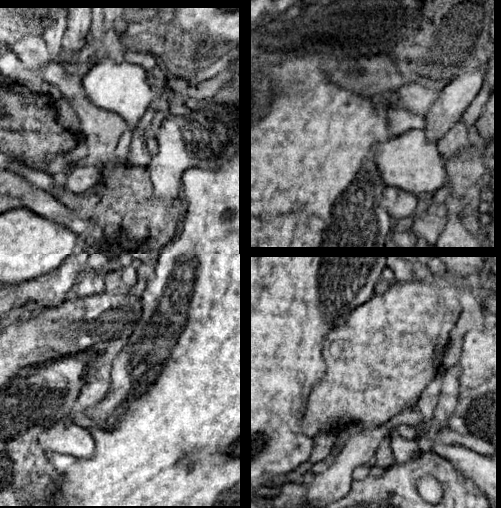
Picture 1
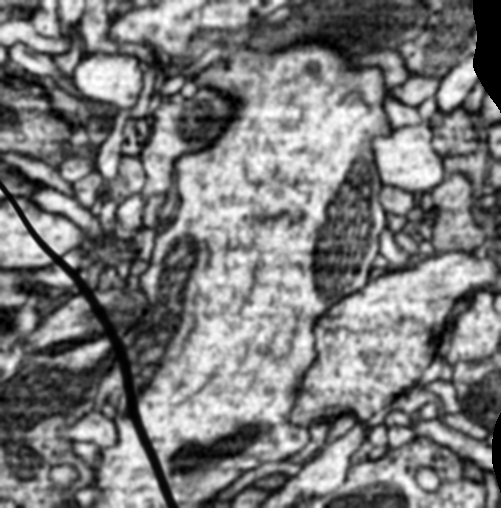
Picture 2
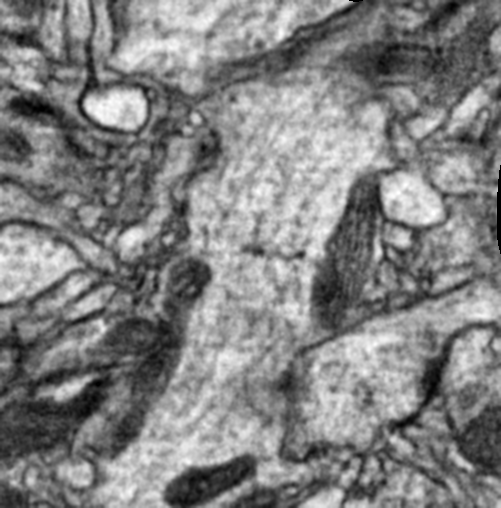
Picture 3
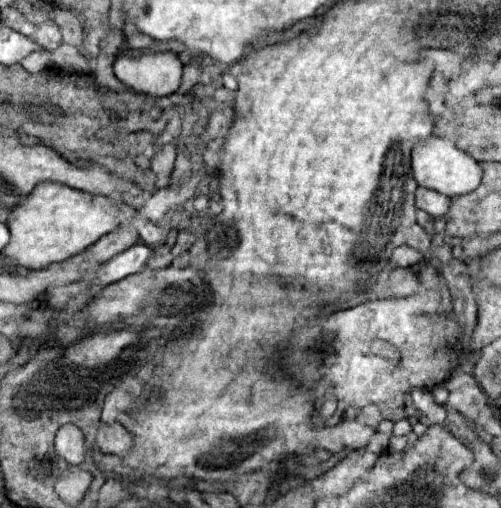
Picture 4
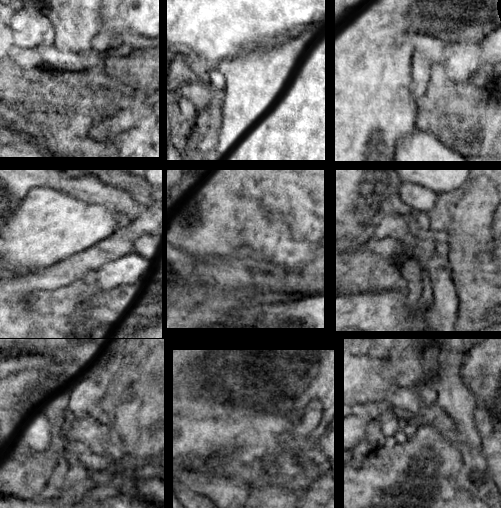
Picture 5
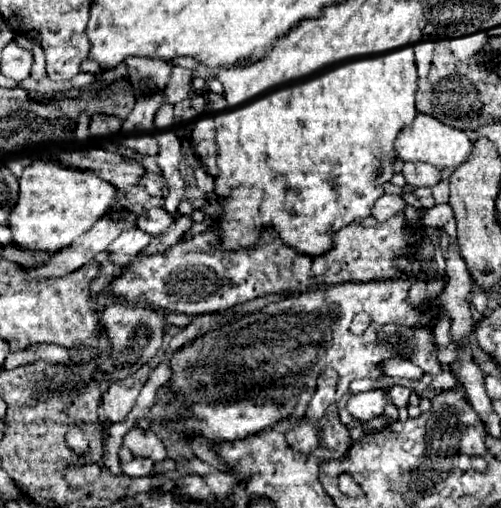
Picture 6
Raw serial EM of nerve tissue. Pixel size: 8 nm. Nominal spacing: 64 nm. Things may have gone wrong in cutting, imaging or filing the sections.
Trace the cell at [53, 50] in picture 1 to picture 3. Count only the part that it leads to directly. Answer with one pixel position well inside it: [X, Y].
[51, 36]

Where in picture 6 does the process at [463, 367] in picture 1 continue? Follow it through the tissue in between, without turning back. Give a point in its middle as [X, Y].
[475, 187]

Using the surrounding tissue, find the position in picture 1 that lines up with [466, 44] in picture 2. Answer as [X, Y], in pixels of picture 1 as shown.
[471, 49]

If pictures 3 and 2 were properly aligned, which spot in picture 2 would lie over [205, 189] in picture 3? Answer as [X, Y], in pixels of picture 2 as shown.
[199, 160]

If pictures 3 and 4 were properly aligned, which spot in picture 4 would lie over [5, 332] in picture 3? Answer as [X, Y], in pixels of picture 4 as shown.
[37, 295]

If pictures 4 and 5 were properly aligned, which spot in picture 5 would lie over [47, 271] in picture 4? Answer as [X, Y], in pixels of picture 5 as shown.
[34, 275]

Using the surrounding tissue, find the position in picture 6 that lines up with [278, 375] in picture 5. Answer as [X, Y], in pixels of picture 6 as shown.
[293, 347]

